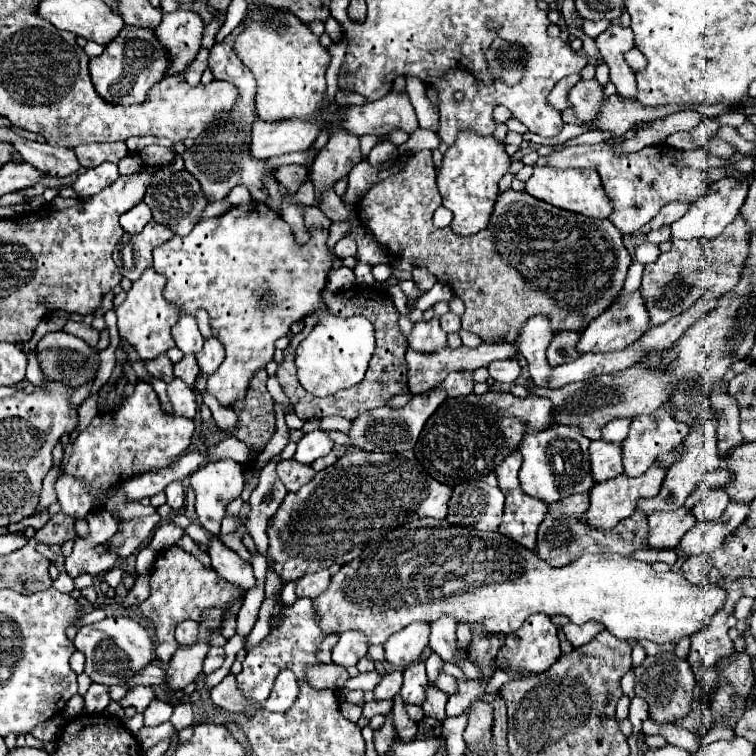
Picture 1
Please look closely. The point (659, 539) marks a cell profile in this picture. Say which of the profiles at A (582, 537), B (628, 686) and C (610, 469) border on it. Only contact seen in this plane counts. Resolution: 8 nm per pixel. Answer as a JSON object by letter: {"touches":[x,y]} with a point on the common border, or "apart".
{"A":{"touches":[648,533]},"B":"apart","C":"apart"}

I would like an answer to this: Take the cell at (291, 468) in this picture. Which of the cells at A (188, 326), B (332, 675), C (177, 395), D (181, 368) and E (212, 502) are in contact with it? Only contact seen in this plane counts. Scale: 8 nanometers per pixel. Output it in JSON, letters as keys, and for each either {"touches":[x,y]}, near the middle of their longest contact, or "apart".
{"A":"apart","B":"apart","C":"apart","D":"apart","E":"apart"}

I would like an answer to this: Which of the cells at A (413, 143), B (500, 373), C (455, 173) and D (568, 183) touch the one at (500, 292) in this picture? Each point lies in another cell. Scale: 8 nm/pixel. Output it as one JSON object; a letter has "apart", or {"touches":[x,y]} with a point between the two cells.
{"A":{"touches":[419,150]},"B":"apart","C":{"touches":[482,228]},"D":{"touches":[564,208]}}

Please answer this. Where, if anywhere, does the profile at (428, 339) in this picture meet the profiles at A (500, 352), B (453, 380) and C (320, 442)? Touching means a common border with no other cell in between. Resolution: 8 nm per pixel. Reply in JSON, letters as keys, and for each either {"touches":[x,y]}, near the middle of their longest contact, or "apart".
{"A":{"touches":[427,352]},"B":"apart","C":"apart"}

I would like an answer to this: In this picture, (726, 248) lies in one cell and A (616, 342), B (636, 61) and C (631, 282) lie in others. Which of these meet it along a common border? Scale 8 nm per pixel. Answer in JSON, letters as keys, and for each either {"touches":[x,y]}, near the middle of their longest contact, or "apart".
{"A":{"touches":[646,306]},"B":"apart","C":{"touches":[641,276]}}

